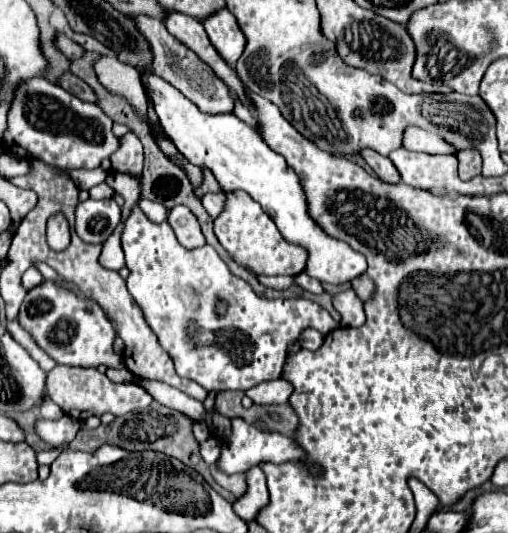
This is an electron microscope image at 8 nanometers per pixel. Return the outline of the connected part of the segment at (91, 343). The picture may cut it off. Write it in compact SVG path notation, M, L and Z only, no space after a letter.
M49 280L27 292L19 310L19 324L57 364L79 368L97 368L101 364L107 368L125 368L123 358L113 352L113 340L117 334L101 306L93 300L79 298L71 290L59 288Z

